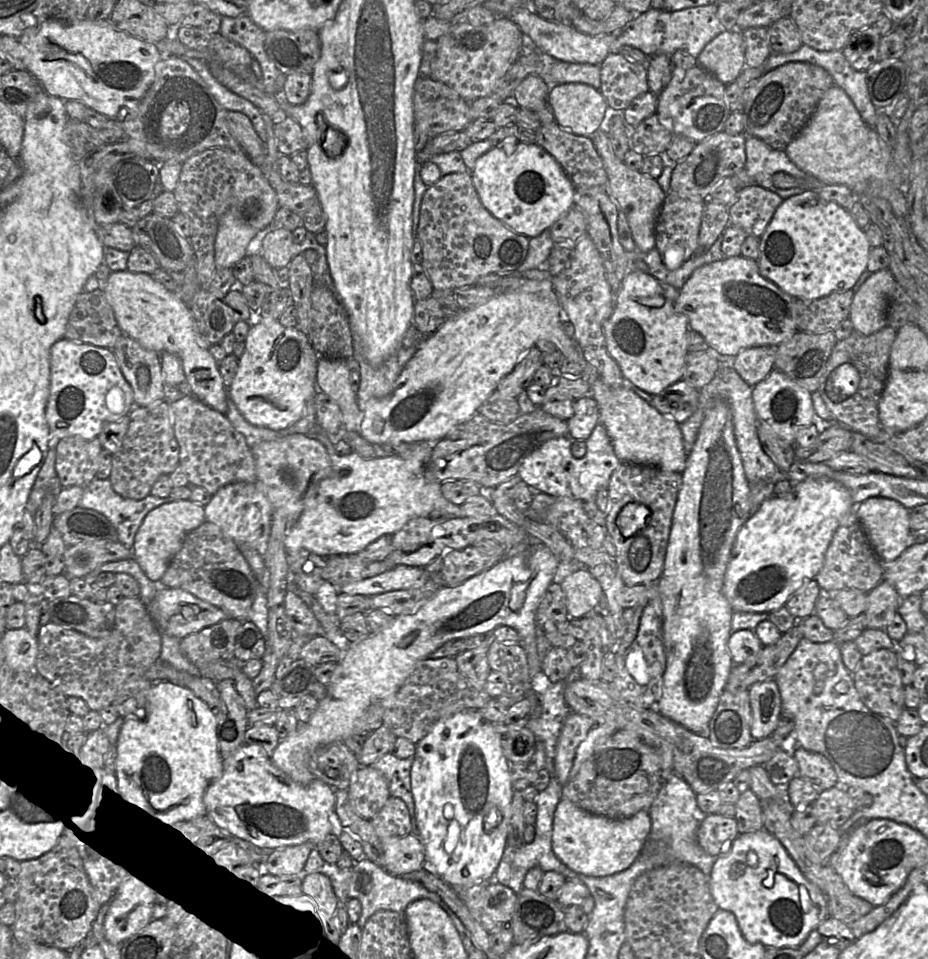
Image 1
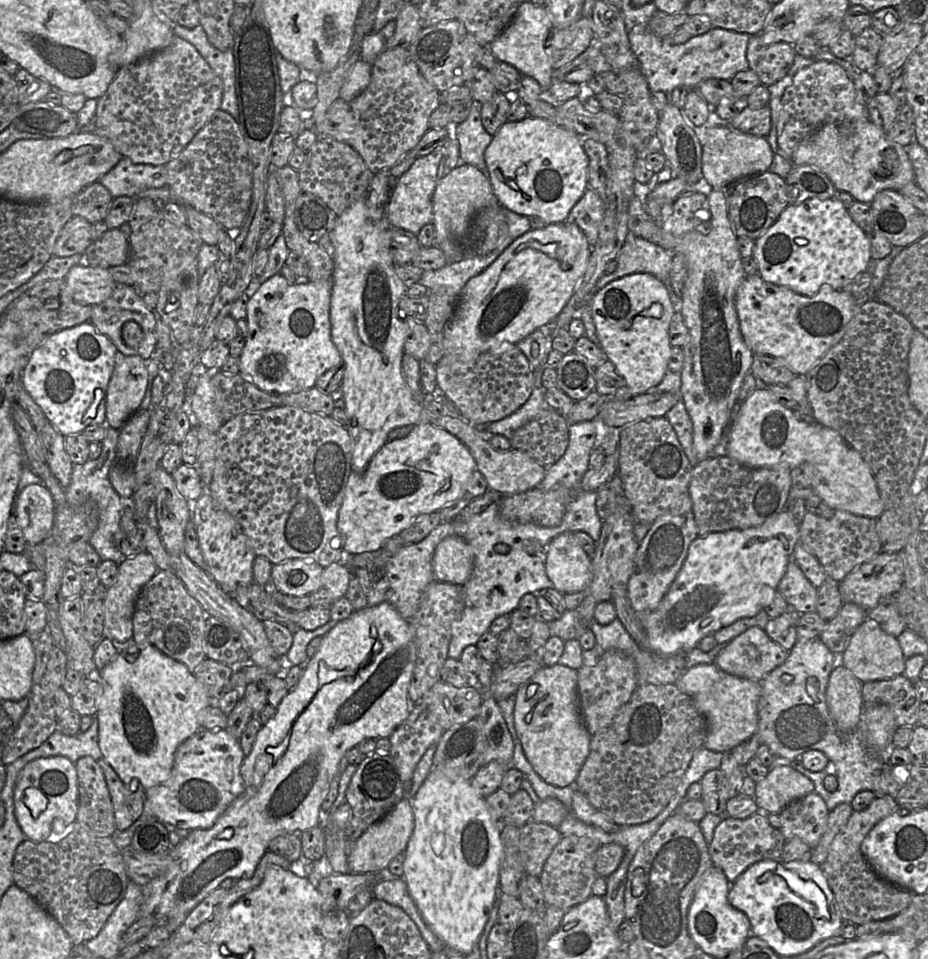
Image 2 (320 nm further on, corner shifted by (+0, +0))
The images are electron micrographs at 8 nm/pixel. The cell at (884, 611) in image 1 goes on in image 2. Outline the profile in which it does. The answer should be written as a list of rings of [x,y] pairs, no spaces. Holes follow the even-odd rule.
[[[844,602],[837,615],[826,621],[819,639],[830,651],[841,654],[857,628],[868,619],[868,612],[857,604]]]

